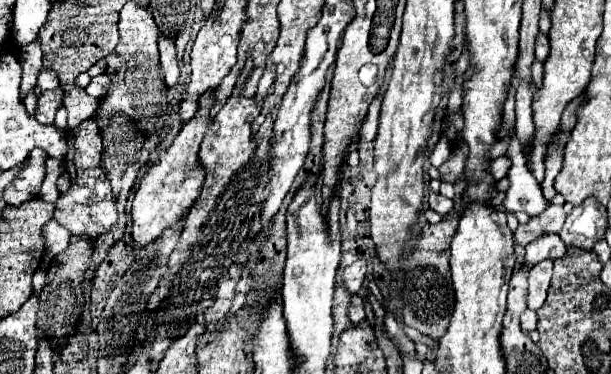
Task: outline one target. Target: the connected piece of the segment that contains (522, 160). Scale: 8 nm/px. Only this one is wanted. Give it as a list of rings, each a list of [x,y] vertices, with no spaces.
[[[514,127],[510,129],[510,145],[504,153],[510,159],[510,169],[508,169],[508,179],[510,179],[510,187],[506,191],[506,199],[504,199],[504,209],[508,211],[524,211],[530,217],[540,215],[546,207],[548,201],[544,199],[538,181],[532,177],[530,169],[526,167],[526,155],[524,149],[520,145],[520,141],[516,139],[516,131]]]

